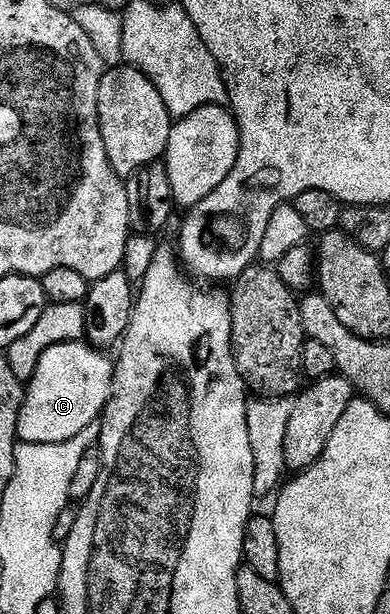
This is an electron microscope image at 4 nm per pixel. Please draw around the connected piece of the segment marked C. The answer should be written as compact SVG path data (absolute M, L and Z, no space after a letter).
M86 342L73 344L58 344L45 354L41 354L41 362L26 385L25 395L19 406L19 435L18 439L25 444L56 444L69 442L69 438L77 438L85 426L96 423L103 415L107 400L111 397L111 383L115 377L115 365L112 357L100 349L92 348Z

